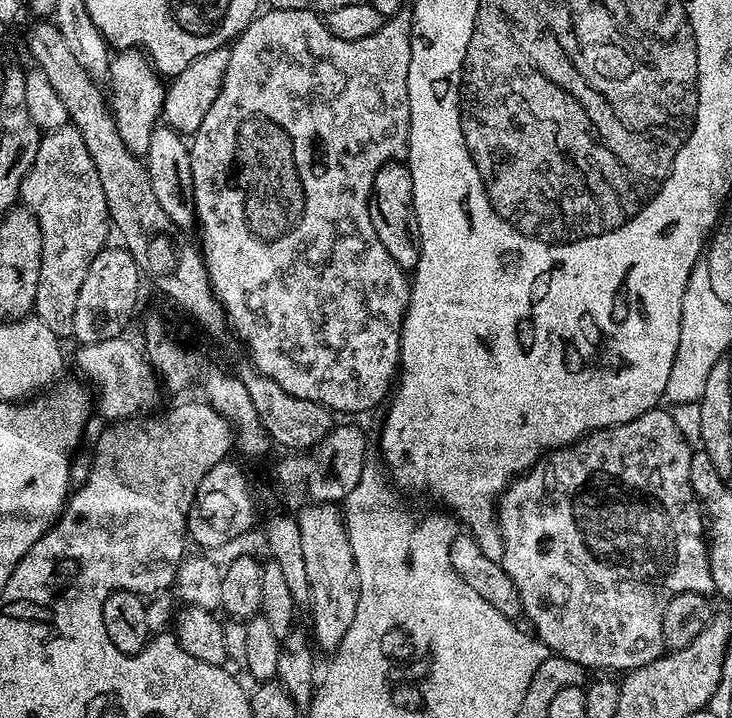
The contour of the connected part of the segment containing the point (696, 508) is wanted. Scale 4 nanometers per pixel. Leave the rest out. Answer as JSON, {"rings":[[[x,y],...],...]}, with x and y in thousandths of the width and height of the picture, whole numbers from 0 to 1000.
{"rings":[[[902,565],[893,567],[883,577],[872,577],[872,582],[861,588],[837,596],[820,596],[816,602],[803,603],[786,618],[777,618],[775,624],[762,624],[739,635],[680,692],[678,730],[689,756],[683,784],[689,787],[691,799],[697,799],[697,811],[702,811],[708,822],[714,857],[721,858],[723,866],[732,873],[731,884],[749,901],[750,909],[779,916],[779,922],[790,922],[799,933],[837,930],[846,939],[857,939],[865,930],[876,930],[893,922],[910,908],[904,889],[904,855],[910,850],[910,838],[933,825],[967,827],[975,820],[975,805],[970,799],[967,781],[964,724],[959,717],[956,698],[943,677],[943,643],[948,624],[932,604],[932,599],[921,593],[918,574],[906,574],[904,570]]]}

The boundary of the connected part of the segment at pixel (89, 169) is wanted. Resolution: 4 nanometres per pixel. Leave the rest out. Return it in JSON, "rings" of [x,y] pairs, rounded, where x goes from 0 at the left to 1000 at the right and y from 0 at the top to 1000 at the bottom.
{"rings":[[[89,175],[56,188],[46,231],[41,231],[27,260],[27,279],[31,288],[48,298],[57,320],[57,365],[46,437],[53,446],[63,448],[63,454],[68,454],[77,468],[97,469],[101,426],[107,426],[107,404],[112,404],[112,393],[117,389],[117,376],[123,376],[123,365],[128,365],[131,355],[149,338],[148,318],[150,323],[145,270],[139,265],[139,253],[134,253],[134,237],[128,237],[123,209],[117,209],[117,198],[112,198],[112,187],[105,178]]]}

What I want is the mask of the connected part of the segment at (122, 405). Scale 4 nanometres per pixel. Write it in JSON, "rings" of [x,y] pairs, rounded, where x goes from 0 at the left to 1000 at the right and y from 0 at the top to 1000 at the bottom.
{"rings":[[[158,468],[145,476],[128,476],[102,486],[104,513],[116,524],[113,528],[128,547],[134,574],[138,574],[148,588],[178,585],[220,567],[217,563],[221,531],[204,507],[193,481],[175,472]]]}

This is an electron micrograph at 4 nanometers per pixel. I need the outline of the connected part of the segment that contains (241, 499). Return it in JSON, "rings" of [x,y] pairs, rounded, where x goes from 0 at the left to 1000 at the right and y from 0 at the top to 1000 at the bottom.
{"rings":[[[307,643],[292,649],[276,666],[268,684],[262,708],[257,712],[257,747],[279,766],[292,760],[303,760],[303,755],[314,755],[325,749],[325,744],[336,744],[351,728],[350,696],[344,692],[344,680],[339,675],[339,663],[318,643]]]}

